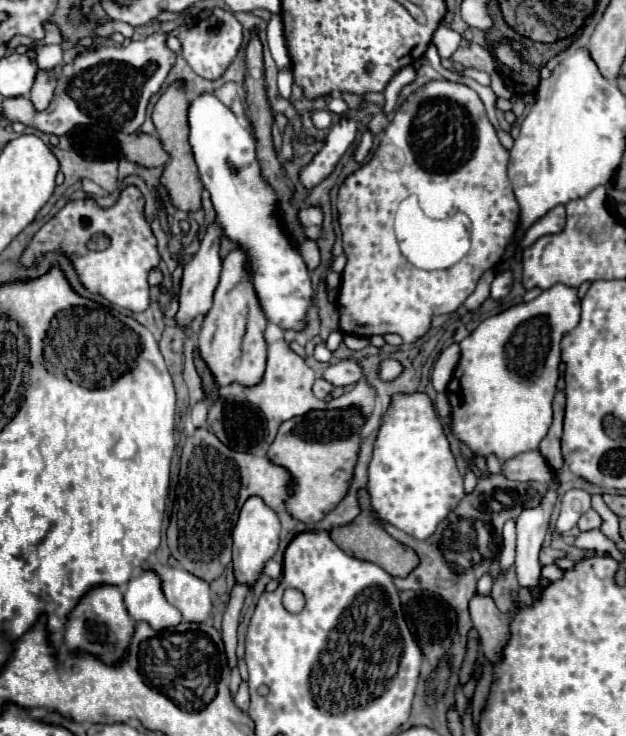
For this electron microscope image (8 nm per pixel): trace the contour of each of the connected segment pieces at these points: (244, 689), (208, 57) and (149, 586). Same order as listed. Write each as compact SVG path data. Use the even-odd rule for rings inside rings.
M242 682L242 684L240 684L240 688L238 688L238 692L236 692L234 700L236 700L236 706L238 706L240 710L248 710L250 694L248 694L248 684L246 684L246 682Z
M214 8L210 18L200 20L194 26L180 24L172 34L180 40L182 56L190 64L190 68L198 76L208 78L208 80L218 80L228 70L228 66L236 58L238 50L242 48L242 40L244 40L242 24L236 20L236 16L232 12L222 10L222 8Z
M142 572L126 584L124 604L128 614L140 622L148 622L154 630L164 630L182 622L180 610L176 610L162 592L160 578L154 572Z

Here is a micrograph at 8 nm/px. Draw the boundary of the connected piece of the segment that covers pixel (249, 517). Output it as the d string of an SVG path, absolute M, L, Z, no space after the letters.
M250 496L240 510L236 528L232 532L232 540L234 540L232 562L234 562L236 582L248 582L250 586L254 586L254 582L260 578L260 570L264 562L270 560L278 550L278 534L280 534L280 520L276 512L270 506L266 506L262 498Z

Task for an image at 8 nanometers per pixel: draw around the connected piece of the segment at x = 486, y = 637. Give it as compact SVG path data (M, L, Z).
M474 594L470 600L470 618L474 622L474 628L480 634L480 642L482 642L482 652L484 658L492 664L498 662L500 658L500 650L504 648L504 642L508 640L508 622L512 620L514 612L502 614L492 596L482 596L482 594Z

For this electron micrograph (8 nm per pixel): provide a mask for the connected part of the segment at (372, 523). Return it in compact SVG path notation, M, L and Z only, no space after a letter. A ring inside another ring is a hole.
M366 510L358 516L358 522L350 522L346 526L338 526L330 530L330 538L346 552L352 554L360 560L368 560L368 562L376 562L380 568L384 568L390 576L408 576L414 568L416 568L416 552L404 544L400 544L398 540L394 540L378 522L376 518Z

